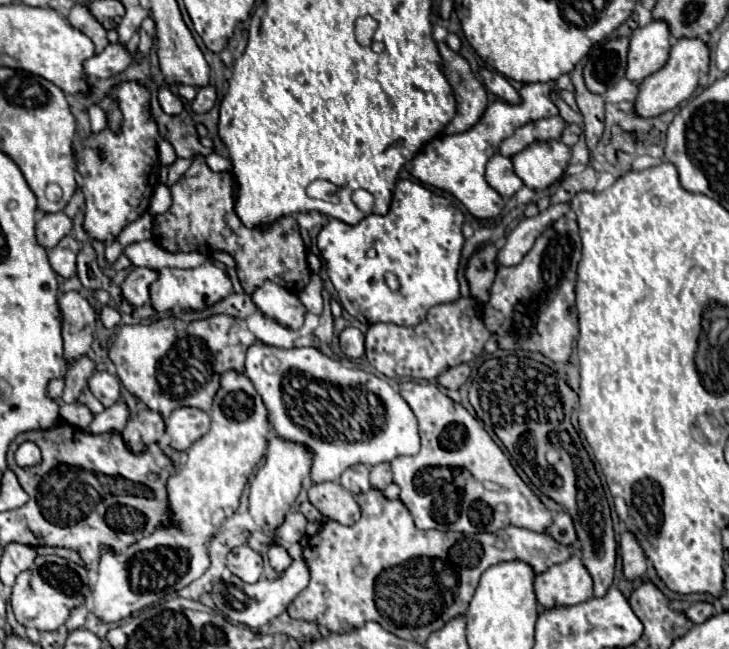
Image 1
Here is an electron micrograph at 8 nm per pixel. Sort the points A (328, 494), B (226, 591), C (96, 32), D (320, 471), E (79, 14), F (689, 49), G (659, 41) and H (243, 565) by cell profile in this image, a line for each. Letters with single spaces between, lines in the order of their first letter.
A
B
C E
D
F
G
H

